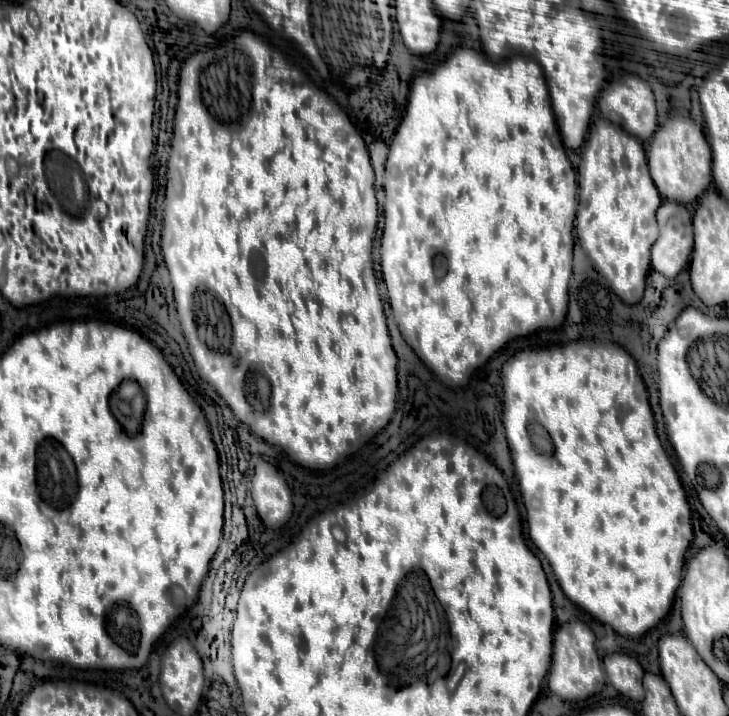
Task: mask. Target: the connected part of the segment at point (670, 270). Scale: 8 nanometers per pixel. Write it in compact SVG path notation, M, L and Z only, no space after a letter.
M662 201L656 213L658 239L652 245L652 269L664 277L676 277L690 261L692 215L678 201Z

